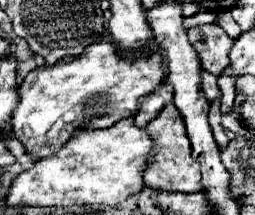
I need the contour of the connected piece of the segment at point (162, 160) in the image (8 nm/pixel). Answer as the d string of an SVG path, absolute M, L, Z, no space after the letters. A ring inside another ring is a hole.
M170 102L158 114L158 118L146 126L146 130L152 134L154 154L152 154L152 162L148 170L144 172L144 184L158 192L184 192L184 194L204 192L204 186L200 184L200 168L190 154L192 150L190 150L190 142L186 136L186 126L176 106Z

